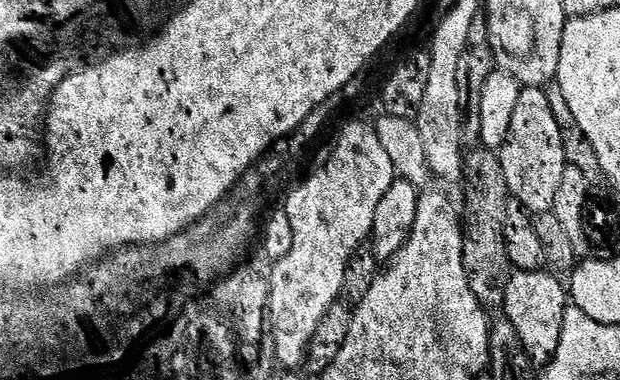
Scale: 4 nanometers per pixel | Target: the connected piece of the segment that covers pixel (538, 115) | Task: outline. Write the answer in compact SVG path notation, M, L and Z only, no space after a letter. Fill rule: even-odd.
M523 87L515 102L507 137L498 150L509 197L532 216L551 213L558 186L567 168L561 128L544 89Z

